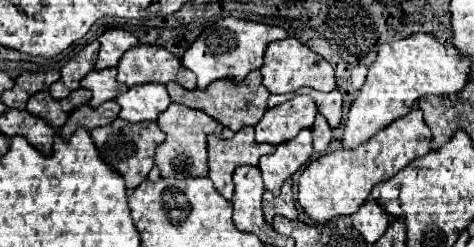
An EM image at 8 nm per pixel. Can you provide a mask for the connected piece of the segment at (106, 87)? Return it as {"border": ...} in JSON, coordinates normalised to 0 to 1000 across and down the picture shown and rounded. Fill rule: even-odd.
{"border":[[[228,279],[228,287],[194,287],[186,296],[169,344],[186,368],[194,368],[194,401],[190,401],[190,425],[194,433],[207,433],[215,425],[219,409],[232,409],[241,401],[253,368],[262,368],[266,352],[257,336],[245,328],[245,279]]]}

